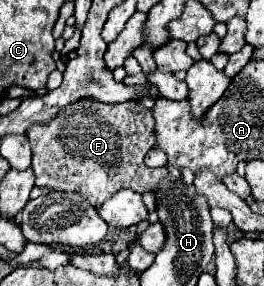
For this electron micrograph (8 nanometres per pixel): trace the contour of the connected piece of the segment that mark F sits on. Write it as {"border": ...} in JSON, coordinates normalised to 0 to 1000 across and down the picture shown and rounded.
{"border":[[[311,343],[235,378],[197,427],[121,434],[98,476],[114,490],[129,538],[121,594],[136,608],[136,650],[182,650],[242,671],[295,671],[348,720],[379,720],[379,706],[439,678],[439,664],[455,657],[500,657],[508,671],[576,671],[583,650],[598,650],[606,622],[621,622],[621,608],[636,601],[629,587],[568,594],[545,573],[553,531],[576,524],[591,503],[591,469],[583,469],[583,406],[530,357],[394,364],[348,343]]]}

